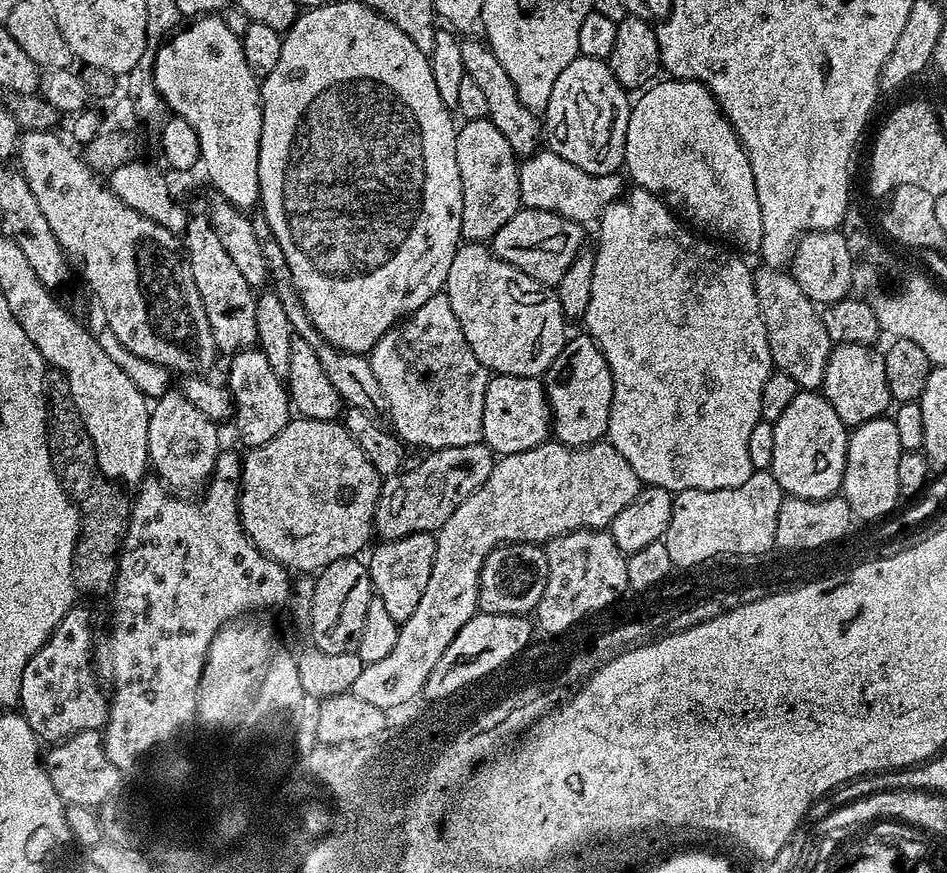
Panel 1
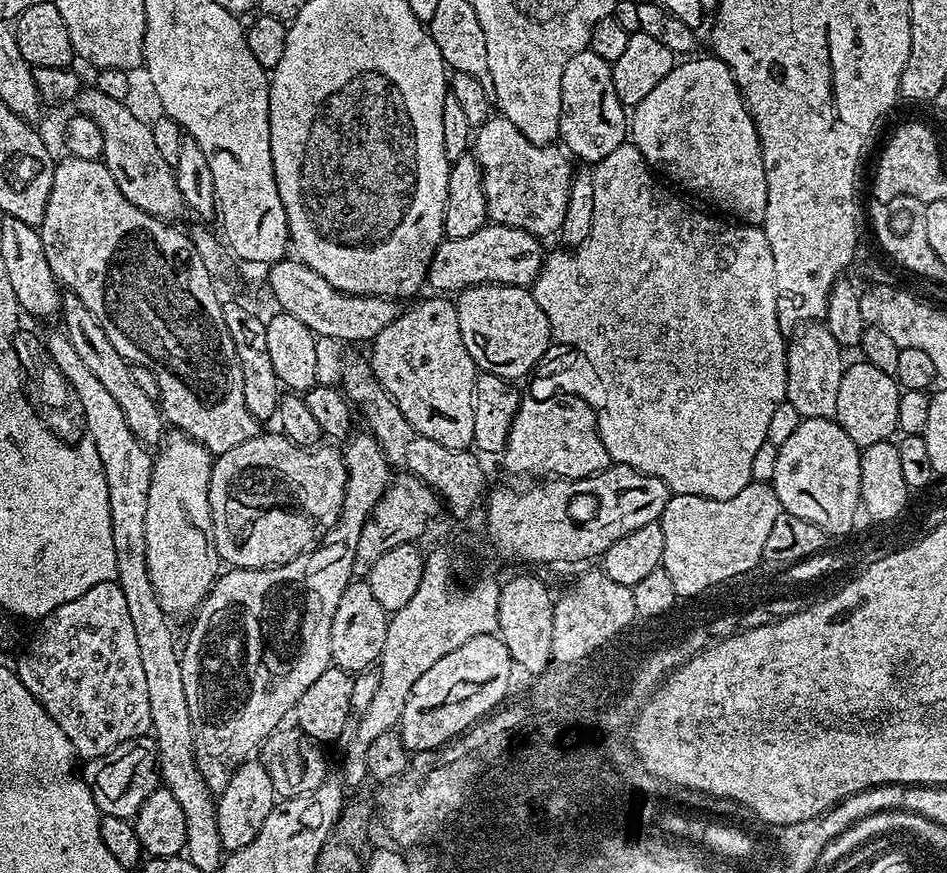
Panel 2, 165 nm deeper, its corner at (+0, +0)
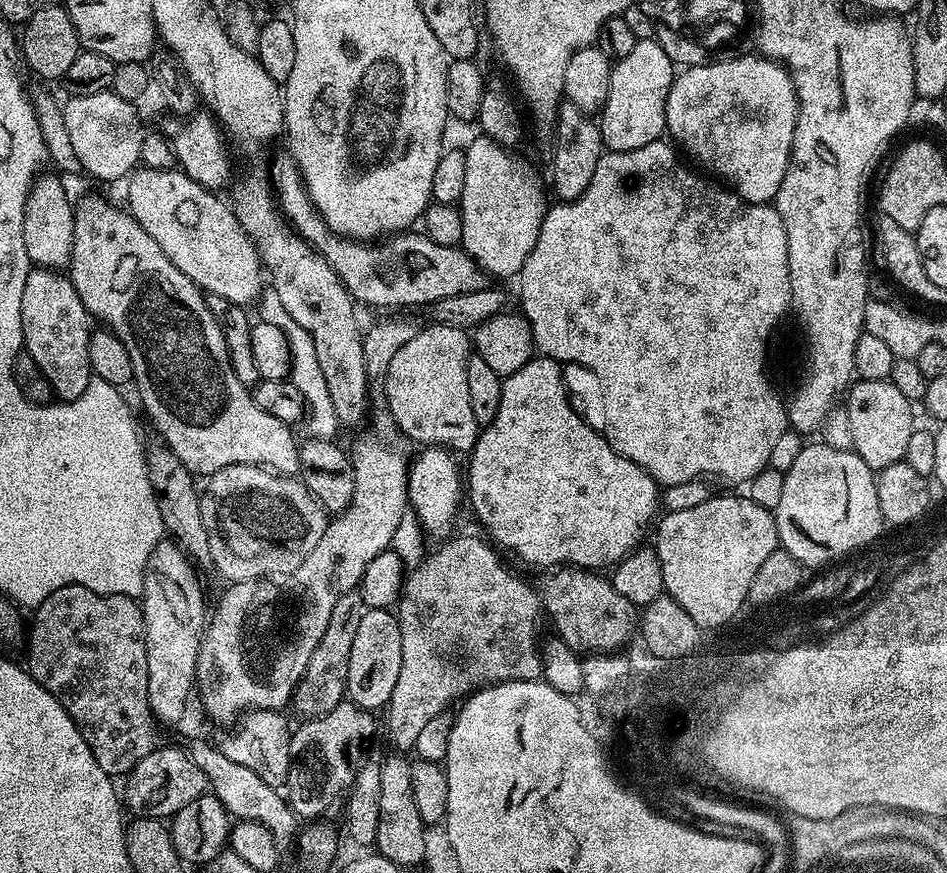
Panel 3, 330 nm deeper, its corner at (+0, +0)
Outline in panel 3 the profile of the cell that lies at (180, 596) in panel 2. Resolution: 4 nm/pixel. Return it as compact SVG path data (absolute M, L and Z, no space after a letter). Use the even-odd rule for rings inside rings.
M160 542L150 554L144 571L146 694L152 715L161 725L176 724L183 718L188 695L193 695L196 683L196 663L206 627L206 608L204 612L204 592L195 570L193 561L178 543Z

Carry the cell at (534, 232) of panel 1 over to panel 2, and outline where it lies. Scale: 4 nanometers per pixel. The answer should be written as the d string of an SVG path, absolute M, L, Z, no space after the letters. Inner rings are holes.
M491 222L467 238L443 239L428 267L427 287L432 287L431 291L436 294L459 294L479 284L531 286L544 265L546 252L540 249L540 244L541 241L526 230Z

